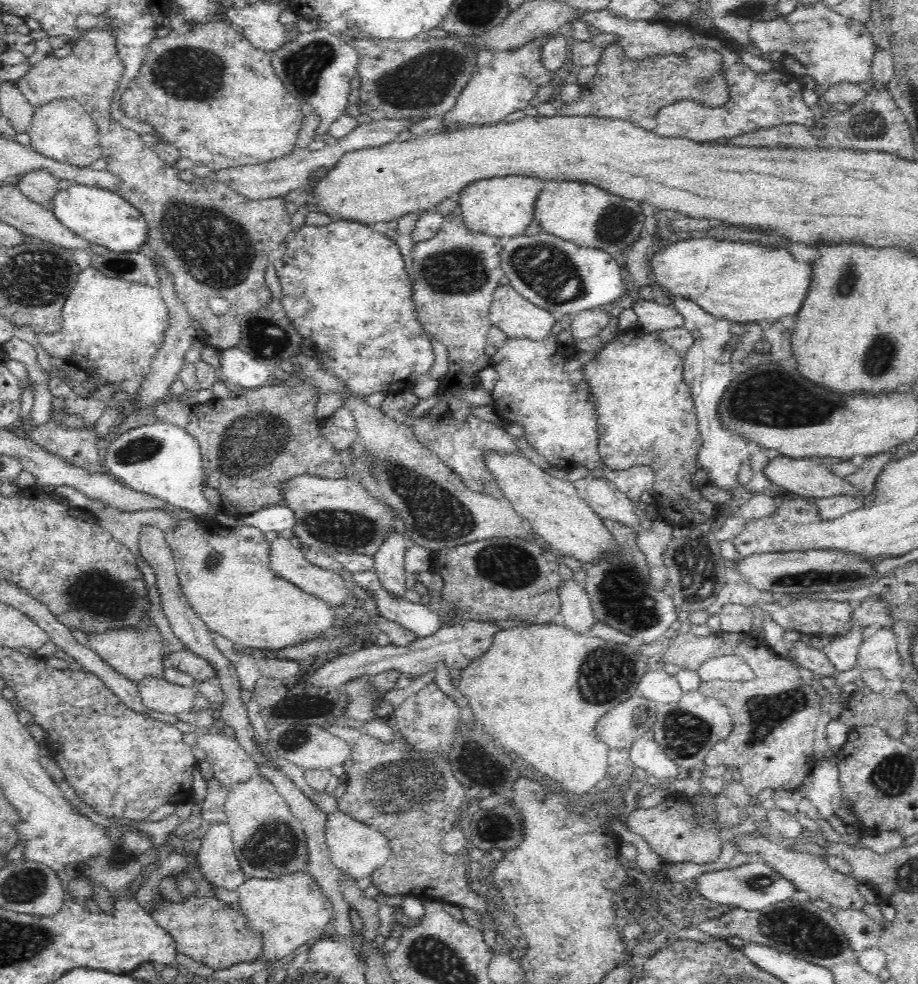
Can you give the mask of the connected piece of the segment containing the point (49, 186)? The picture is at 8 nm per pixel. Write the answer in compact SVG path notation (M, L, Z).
M44 170L32 171L16 179L16 186L32 202L53 210L53 200L59 190L58 179Z

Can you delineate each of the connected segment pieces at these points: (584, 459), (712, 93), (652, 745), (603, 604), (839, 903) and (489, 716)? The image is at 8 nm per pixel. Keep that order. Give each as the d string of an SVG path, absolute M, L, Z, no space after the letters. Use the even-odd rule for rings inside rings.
M565 314L559 320L555 320L550 335L542 341L532 341L526 338L506 340L506 344L498 350L490 360L490 364L498 373L498 379L491 394L491 404L496 406L493 412L498 418L506 418L514 424L522 424L524 428L525 438L528 444L534 448L534 452L538 452L540 456L544 456L552 468L564 469L572 471L579 467L586 467L589 470L601 468L604 476L610 480L618 490L625 492L627 497L634 502L640 504L640 496L645 491L651 494L654 484L654 472L648 466L636 466L627 470L611 470L601 463L599 455L599 430L598 430L598 399L590 393L590 390L576 390L573 386L570 376L564 366L566 362L576 356L580 352L576 346L566 346L558 342L558 334L563 330L568 330L568 326L572 322L574 314Z
M619 44L607 46L595 64L597 73L581 86L580 96L574 102L564 102L556 114L563 117L604 117L630 121L645 130L657 126L657 114L660 109L672 106L678 101L692 101L711 109L728 104L730 89L725 77L725 65L722 55L709 46L694 46L682 54L650 54L643 58L630 58Z
M651 732L634 738L629 757L636 767L643 768L648 775L663 781L674 780L683 774L679 766L666 756Z
M602 518L604 526L610 531L613 547L599 551L592 559L579 559L586 569L583 589L590 597L596 621L639 638L642 644L652 644L662 637L668 639L678 625L678 610L673 598L663 590L653 586L649 562L637 543L637 531L612 518Z
M741 832L735 834L733 842L741 844L741 851L753 855L761 855L762 859L769 860L770 865L798 887L798 891L809 893L812 902L816 900L829 902L834 911L837 909L860 910L862 906L866 904L864 896L858 891L860 884L855 878L850 875L841 874L841 872L833 869L830 865L827 865L826 859L821 856L791 851L788 849L787 843L772 843L768 842L766 839L755 839L754 841L750 841L750 839L748 839L748 834L742 834Z
M544 623L541 625L529 624L527 627L518 625L504 631L497 632L494 635L491 647L481 656L475 658L462 672L459 680L458 688L464 693L472 712L474 713L475 721L482 724L494 738L498 738L502 742L502 746L512 748L524 762L529 766L534 766L538 772L550 776L552 780L560 782L560 786L576 796L584 796L588 794L600 780L608 777L609 766L609 746L597 737L597 724L600 718L607 712L610 712L614 706L618 706L619 702L624 702L630 698L638 687L638 683L646 670L646 666L652 664L650 658L642 654L642 651L636 650L632 652L630 645L615 645L611 642L606 642L598 637L592 637L588 634L580 635L572 632L572 629L566 628L563 624Z

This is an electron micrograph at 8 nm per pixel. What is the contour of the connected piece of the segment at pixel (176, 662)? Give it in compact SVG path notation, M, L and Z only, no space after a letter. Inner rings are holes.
M188 650L166 654L165 662L167 666L192 675L197 683L201 681L213 682L217 677L217 670L213 667L213 664Z

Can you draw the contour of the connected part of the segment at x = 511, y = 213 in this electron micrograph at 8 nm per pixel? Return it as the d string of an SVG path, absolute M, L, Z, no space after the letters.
M510 175L482 179L460 192L458 208L461 209L465 225L472 231L481 231L506 240L513 235L525 234L535 216L535 204L544 186L545 180L534 177Z

